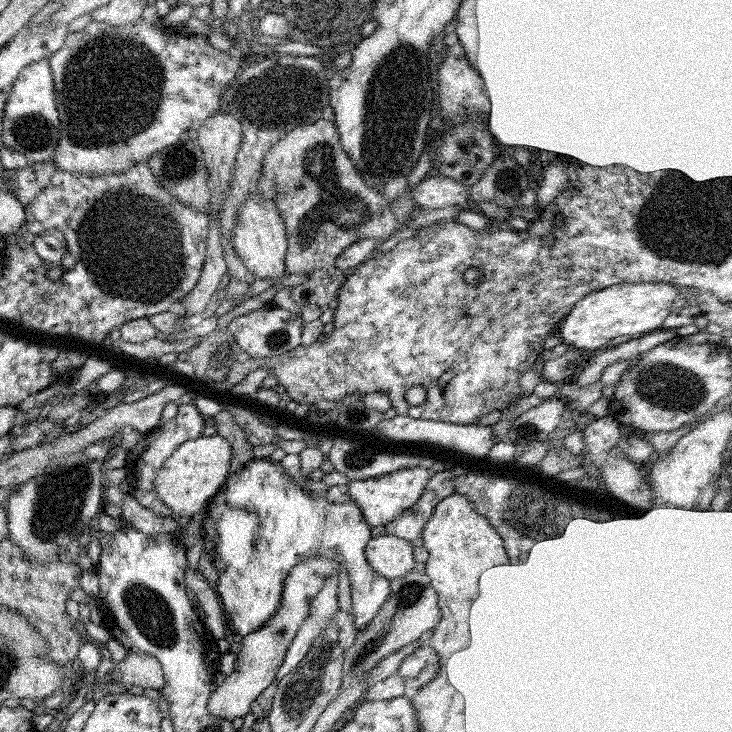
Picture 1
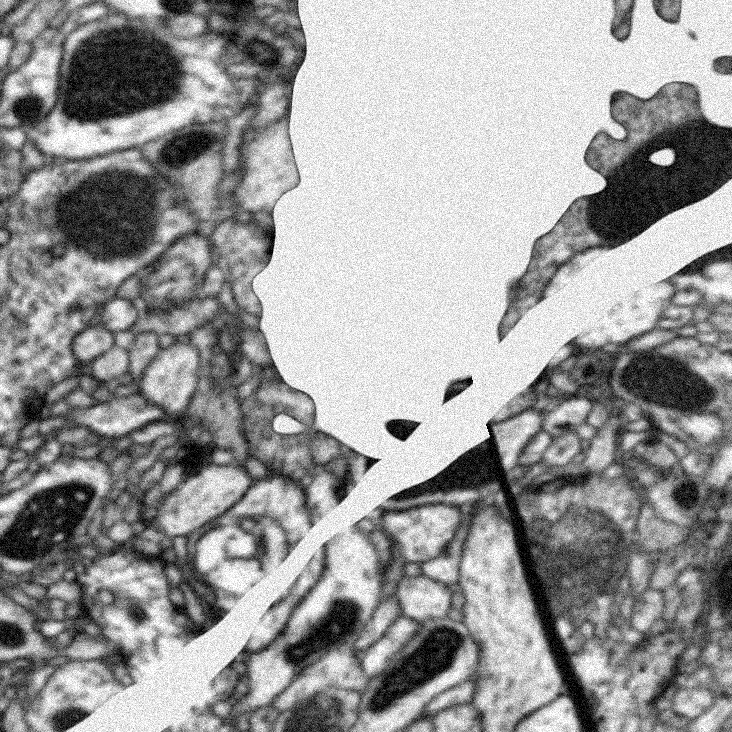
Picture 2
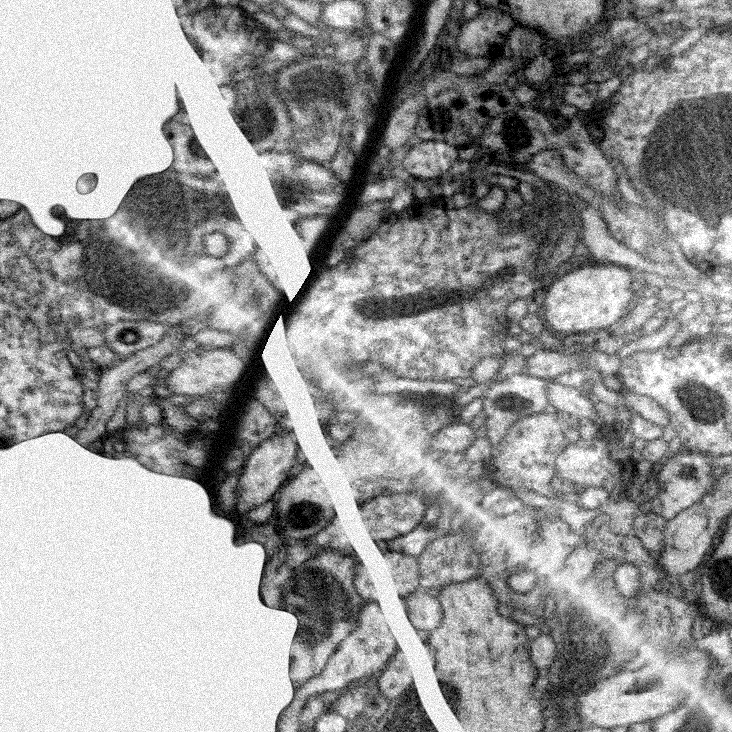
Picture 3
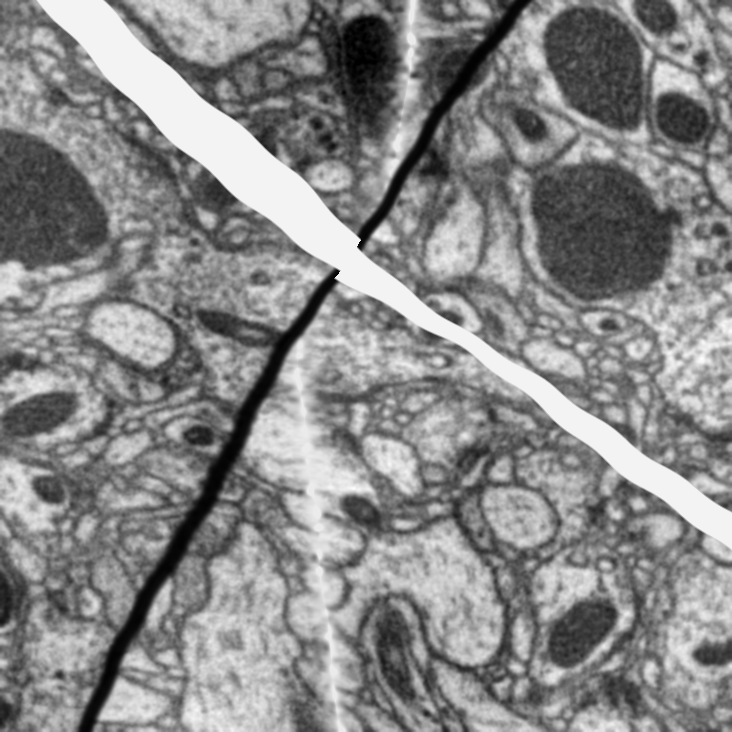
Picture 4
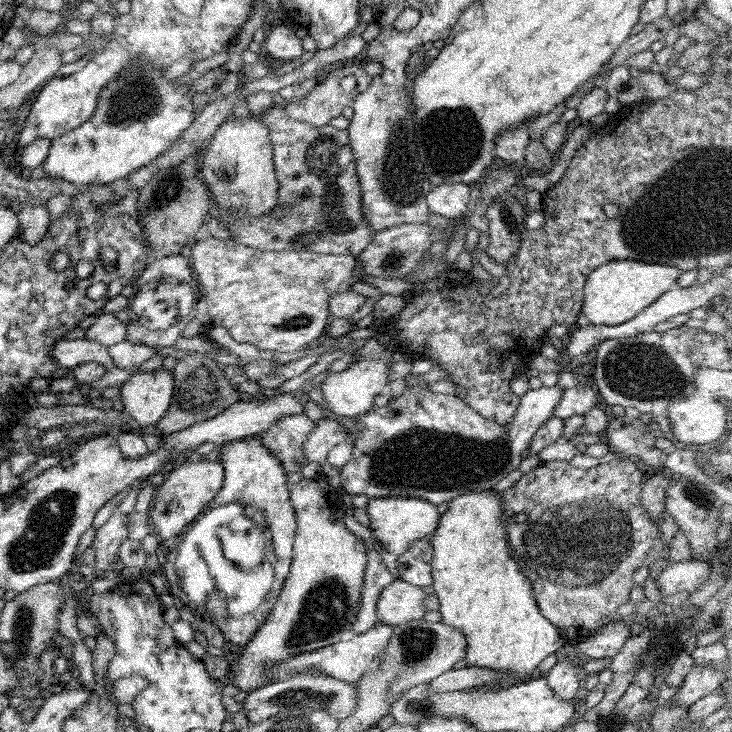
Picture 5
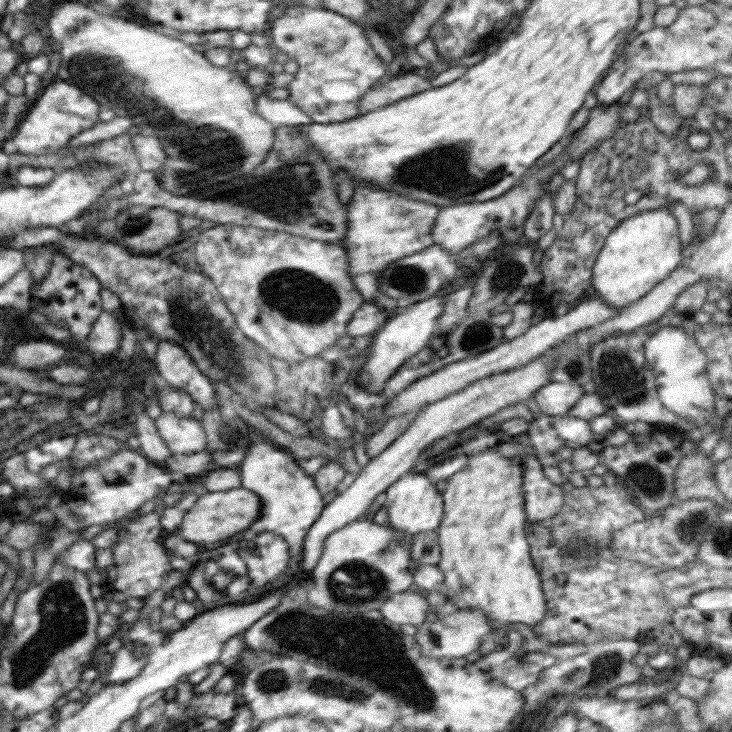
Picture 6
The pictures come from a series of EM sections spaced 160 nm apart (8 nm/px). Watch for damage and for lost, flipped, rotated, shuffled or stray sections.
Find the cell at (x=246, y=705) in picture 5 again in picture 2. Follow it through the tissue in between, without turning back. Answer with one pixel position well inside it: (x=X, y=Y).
(x=340, y=670)

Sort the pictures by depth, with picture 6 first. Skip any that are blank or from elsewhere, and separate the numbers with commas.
6, 5, 2, 1, 4, 3

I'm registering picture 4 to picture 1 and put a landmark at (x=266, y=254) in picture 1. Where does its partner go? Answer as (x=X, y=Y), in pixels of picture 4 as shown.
(x=460, y=235)

